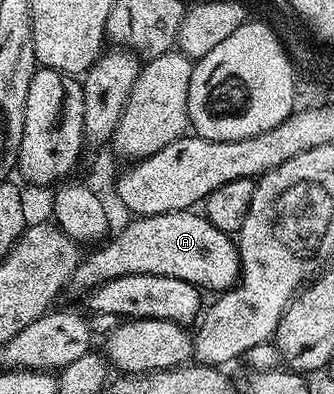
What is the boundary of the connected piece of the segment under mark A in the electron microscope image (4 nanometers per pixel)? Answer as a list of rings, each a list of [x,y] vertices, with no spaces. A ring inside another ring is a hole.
[[[184,209],[130,219],[118,234],[115,232],[98,247],[103,249],[88,253],[78,264],[72,278],[72,289],[86,295],[97,285],[108,283],[120,275],[164,275],[184,279],[184,283],[192,283],[203,290],[234,288],[242,271],[235,238],[224,231],[216,231],[208,218],[196,212]]]

